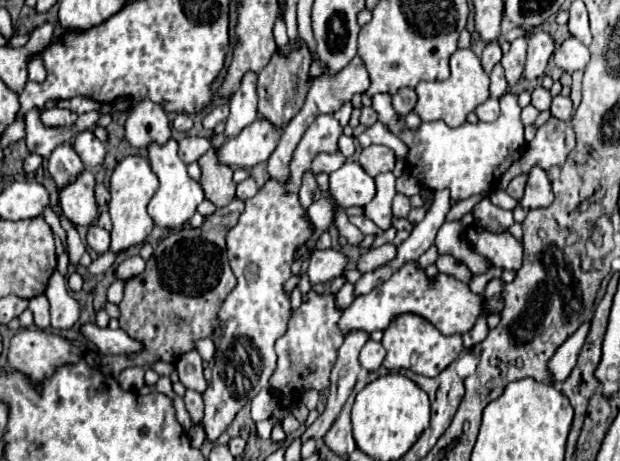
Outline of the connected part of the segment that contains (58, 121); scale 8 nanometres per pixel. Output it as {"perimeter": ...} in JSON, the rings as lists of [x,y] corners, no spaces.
{"perimeter":[[[54,107],[54,109],[48,109],[48,111],[42,111],[40,119],[44,121],[44,125],[48,127],[64,127],[64,125],[72,125],[78,115],[70,109],[60,109],[60,107]]]}

